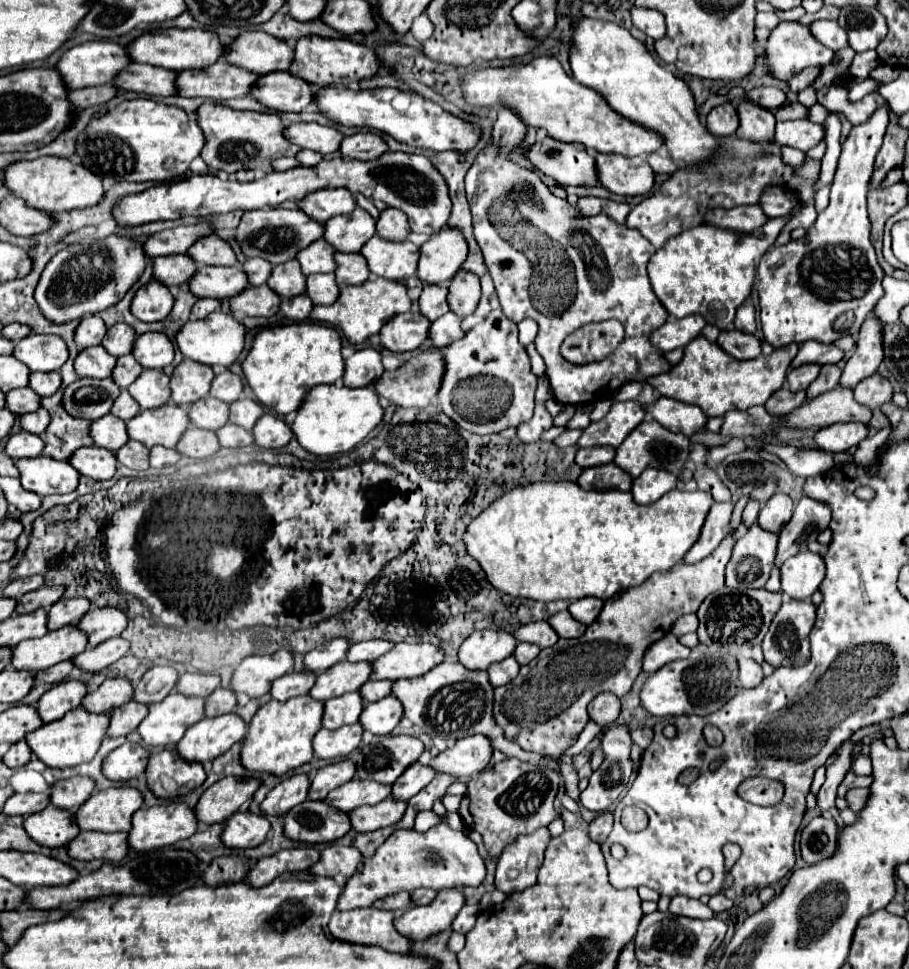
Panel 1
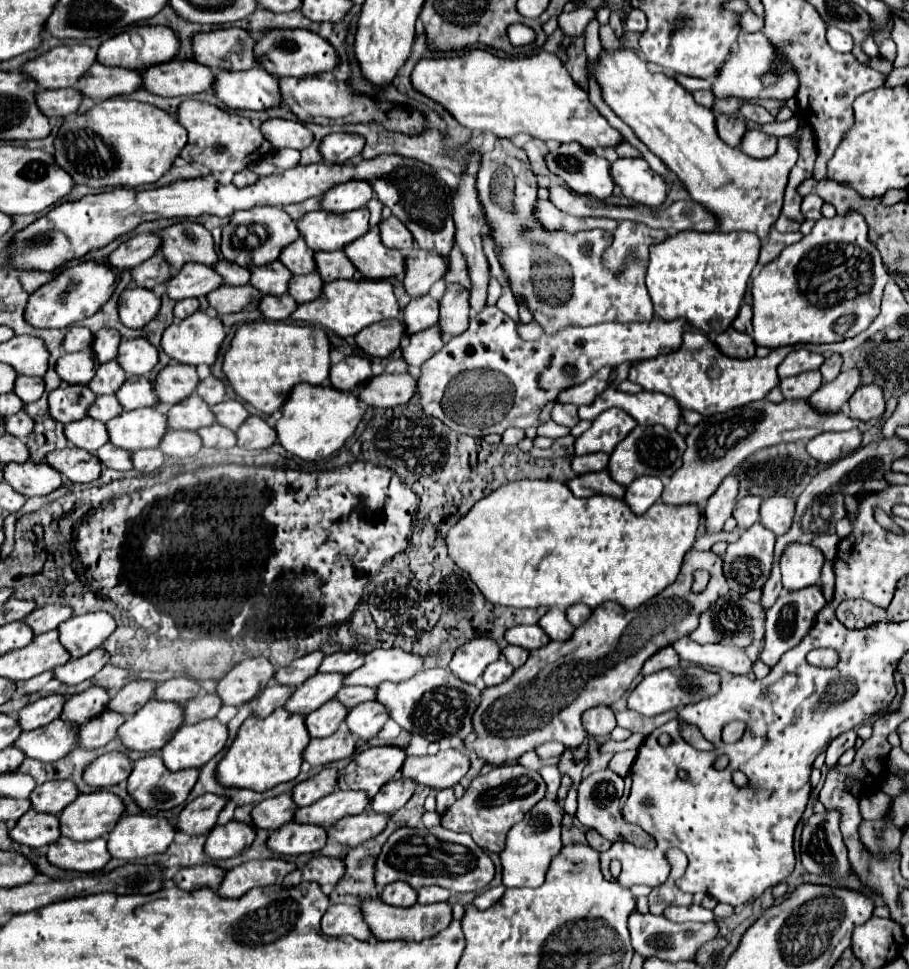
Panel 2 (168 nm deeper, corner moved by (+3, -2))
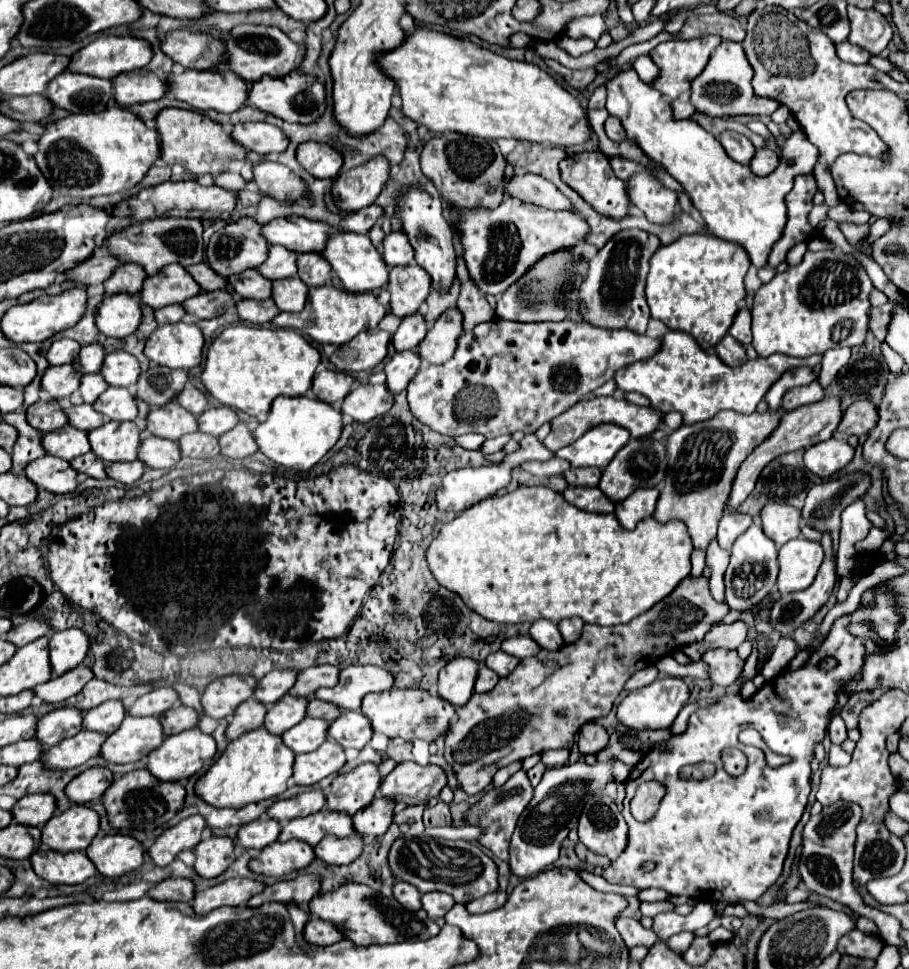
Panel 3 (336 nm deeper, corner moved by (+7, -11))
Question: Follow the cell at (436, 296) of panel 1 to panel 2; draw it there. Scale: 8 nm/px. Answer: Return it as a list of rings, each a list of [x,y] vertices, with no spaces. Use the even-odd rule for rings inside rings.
[[[429,295],[411,299],[409,305],[403,309],[403,321],[407,327],[407,337],[423,329],[429,329],[439,321],[439,303]]]

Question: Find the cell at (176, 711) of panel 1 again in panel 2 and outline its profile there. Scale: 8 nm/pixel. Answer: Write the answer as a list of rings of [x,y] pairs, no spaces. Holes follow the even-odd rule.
[[[151,699],[119,727],[119,739],[129,751],[159,751],[183,723],[183,709],[171,701]]]

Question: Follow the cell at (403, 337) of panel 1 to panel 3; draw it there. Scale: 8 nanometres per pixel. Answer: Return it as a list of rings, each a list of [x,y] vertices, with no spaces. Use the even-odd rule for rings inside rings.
[[[367,330],[355,336],[355,340],[343,344],[329,360],[337,370],[359,372],[371,370],[383,362],[387,356],[387,346],[391,342],[391,334],[385,330]]]

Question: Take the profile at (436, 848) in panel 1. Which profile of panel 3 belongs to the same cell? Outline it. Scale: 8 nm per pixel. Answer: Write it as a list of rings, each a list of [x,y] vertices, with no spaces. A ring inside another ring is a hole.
[[[397,838],[389,850],[389,868],[397,880],[413,884],[421,894],[447,892],[455,902],[467,904],[497,890],[497,866],[479,844],[443,838]]]

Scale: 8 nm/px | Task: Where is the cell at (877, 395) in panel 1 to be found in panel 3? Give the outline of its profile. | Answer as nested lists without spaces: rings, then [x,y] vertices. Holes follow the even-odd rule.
[[[859,400],[853,402],[845,412],[843,412],[843,420],[839,424],[839,432],[845,434],[855,434],[855,436],[863,436],[867,434],[871,428],[875,428],[879,416],[877,416],[877,406],[871,400]]]

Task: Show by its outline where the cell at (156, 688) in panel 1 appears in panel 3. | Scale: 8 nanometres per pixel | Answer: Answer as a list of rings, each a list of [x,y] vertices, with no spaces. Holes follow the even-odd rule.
[[[107,700],[95,708],[91,708],[85,718],[83,718],[83,726],[95,732],[105,732],[111,734],[115,732],[115,728],[119,728],[119,724],[123,722],[123,718],[127,716],[127,708],[123,706],[121,700]]]

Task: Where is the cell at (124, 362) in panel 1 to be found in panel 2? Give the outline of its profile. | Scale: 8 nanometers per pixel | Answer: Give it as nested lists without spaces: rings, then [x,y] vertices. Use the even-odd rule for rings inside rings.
[[[109,361],[97,367],[95,377],[87,385],[91,387],[91,391],[95,391],[95,395],[113,395],[123,385],[123,381],[125,371],[119,367],[117,361]]]

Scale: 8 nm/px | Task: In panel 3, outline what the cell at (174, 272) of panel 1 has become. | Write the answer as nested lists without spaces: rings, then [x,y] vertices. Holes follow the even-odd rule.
[[[123,264],[115,270],[115,276],[105,282],[105,292],[109,296],[113,294],[139,294],[143,288],[143,282],[147,278],[147,272],[139,264]]]

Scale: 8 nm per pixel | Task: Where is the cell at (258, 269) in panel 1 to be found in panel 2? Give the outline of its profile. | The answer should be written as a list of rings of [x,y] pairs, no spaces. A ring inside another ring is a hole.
[[[219,259],[215,263],[215,267],[211,267],[211,269],[221,275],[225,285],[247,285],[249,279],[251,279],[249,269],[239,267],[239,265],[235,265],[235,263],[227,261],[227,259]]]

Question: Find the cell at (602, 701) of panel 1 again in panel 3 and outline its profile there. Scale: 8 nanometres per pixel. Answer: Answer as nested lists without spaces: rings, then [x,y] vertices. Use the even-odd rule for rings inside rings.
[[[585,724],[581,730],[579,730],[579,750],[583,754],[595,754],[599,750],[603,750],[609,742],[609,734],[607,730],[601,726],[601,724]]]

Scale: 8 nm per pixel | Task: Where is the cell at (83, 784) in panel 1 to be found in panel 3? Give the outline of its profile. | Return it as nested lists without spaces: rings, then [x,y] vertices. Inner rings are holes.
[[[35,794],[35,796],[25,796],[13,806],[15,822],[17,824],[27,824],[27,826],[37,826],[43,828],[51,816],[55,814],[55,796],[51,794]]]

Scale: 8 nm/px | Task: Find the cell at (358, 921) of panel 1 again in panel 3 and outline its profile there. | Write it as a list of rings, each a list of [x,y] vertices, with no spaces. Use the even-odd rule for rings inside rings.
[[[317,916],[311,918],[307,928],[305,928],[305,940],[311,942],[311,944],[329,946],[329,944],[335,944],[335,942],[341,942],[343,938],[345,938],[343,932],[333,922],[321,920]]]

